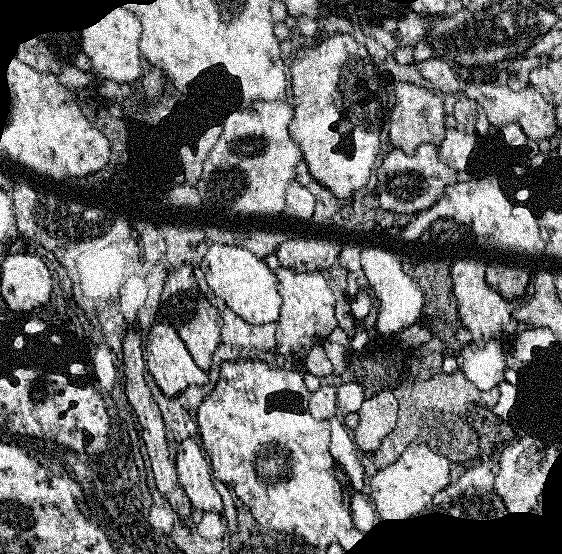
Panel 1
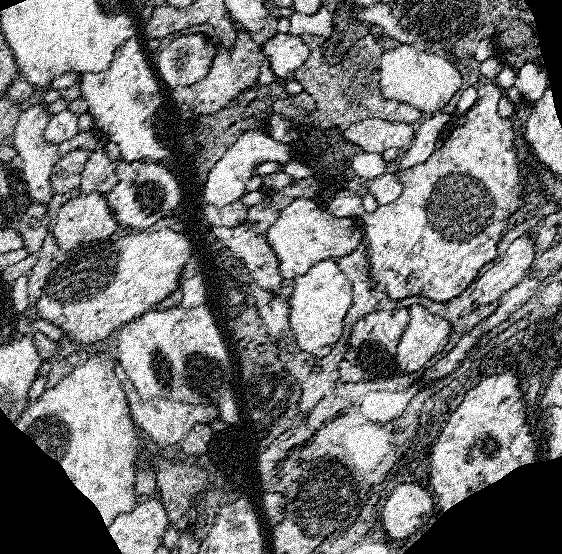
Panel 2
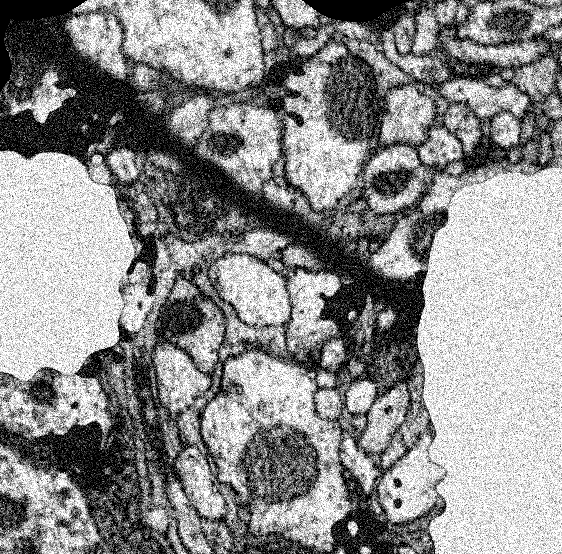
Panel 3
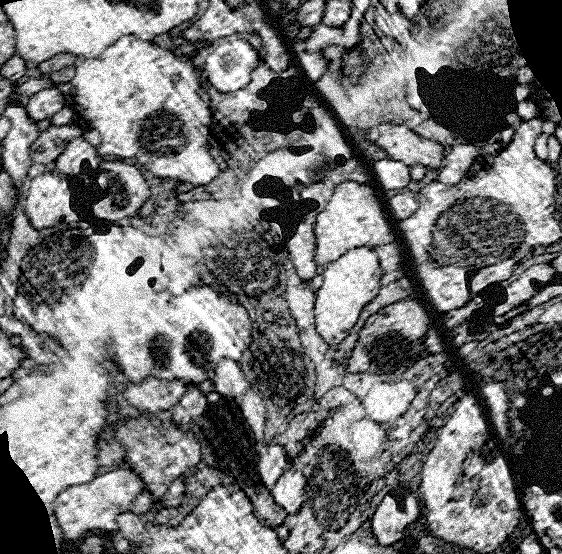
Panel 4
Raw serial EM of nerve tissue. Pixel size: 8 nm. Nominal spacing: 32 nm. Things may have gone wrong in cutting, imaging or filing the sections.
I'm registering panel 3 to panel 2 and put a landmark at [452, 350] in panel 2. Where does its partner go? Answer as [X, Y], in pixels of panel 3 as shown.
[154, 402]

